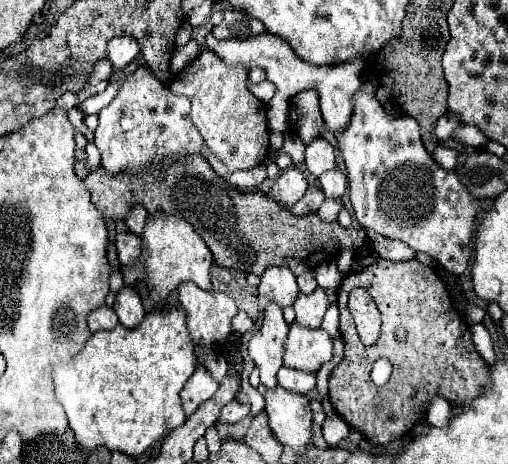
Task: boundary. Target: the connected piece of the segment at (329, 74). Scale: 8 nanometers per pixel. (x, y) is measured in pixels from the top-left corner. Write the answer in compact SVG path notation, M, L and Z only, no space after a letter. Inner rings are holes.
M213 34L205 38L205 48L213 48L213 52L227 64L239 64L239 66L259 66L267 72L267 80L277 86L275 98L267 104L267 120L271 132L285 132L289 126L285 126L289 116L289 98L303 90L317 90L319 102L321 102L321 114L331 132L343 130L349 124L351 118L351 98L353 94L365 86L361 80L361 68L363 60L339 64L339 66L313 66L305 60L299 60L295 52L291 52L289 44L273 34L261 34L249 40L217 40Z

